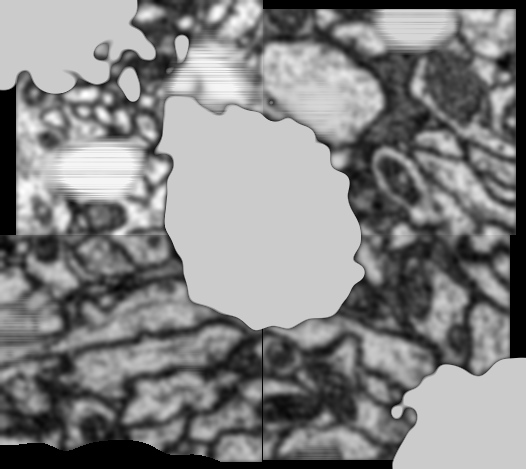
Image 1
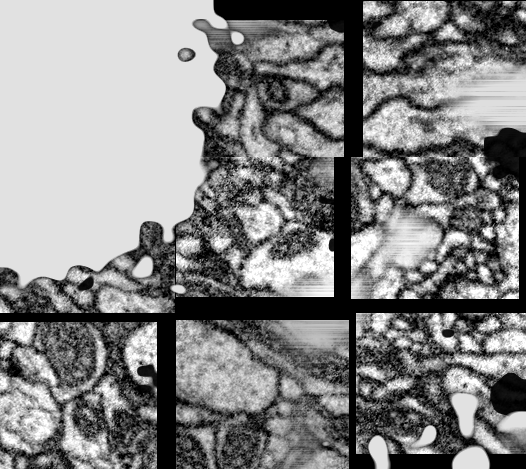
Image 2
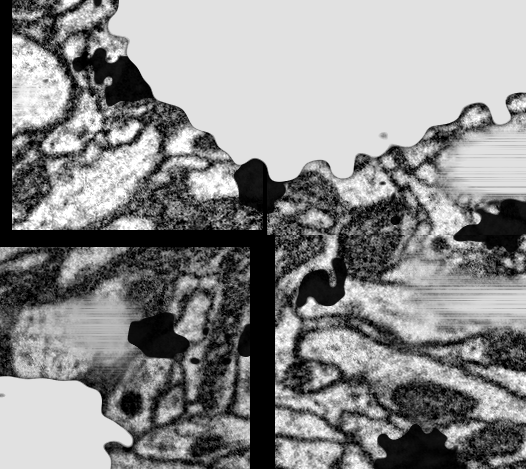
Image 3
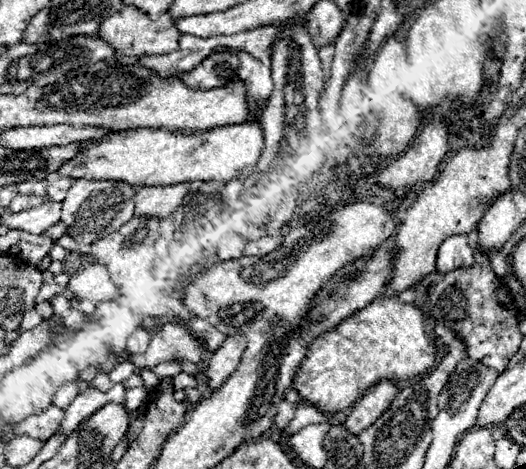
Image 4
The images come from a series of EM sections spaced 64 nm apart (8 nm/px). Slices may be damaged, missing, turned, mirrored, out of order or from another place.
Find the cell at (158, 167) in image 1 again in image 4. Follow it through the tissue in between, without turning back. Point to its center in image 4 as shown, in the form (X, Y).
(127, 251)

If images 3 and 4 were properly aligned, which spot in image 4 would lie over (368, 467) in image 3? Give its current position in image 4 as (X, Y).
(129, 6)

